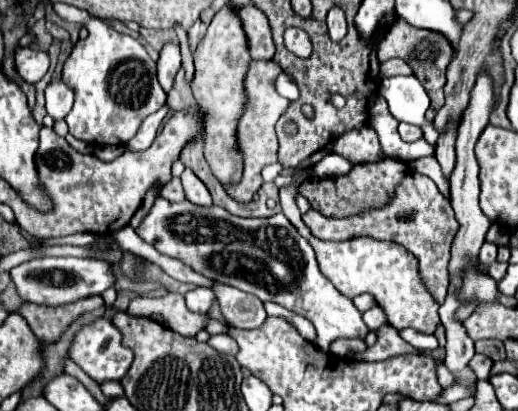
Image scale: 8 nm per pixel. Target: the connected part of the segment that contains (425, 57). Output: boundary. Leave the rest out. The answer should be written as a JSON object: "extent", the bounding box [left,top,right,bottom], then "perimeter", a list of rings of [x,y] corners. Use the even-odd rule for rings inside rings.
{"extent":[378,20,452,120],"perimeter":[[[396,20],[378,44],[378,60],[384,62],[390,58],[402,58],[404,62],[410,64],[410,68],[414,70],[414,76],[422,82],[424,90],[430,96],[430,108],[426,112],[426,118],[434,120],[436,112],[444,106],[442,88],[446,84],[446,68],[452,60],[452,48],[448,46],[448,42],[444,42],[444,38],[440,38],[440,34],[432,34],[432,30],[416,30],[414,26],[408,26],[406,22]]]}

